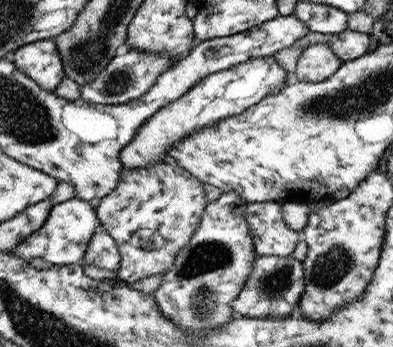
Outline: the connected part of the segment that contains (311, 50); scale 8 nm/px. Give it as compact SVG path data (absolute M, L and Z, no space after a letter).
M315 44L301 52L296 75L299 81L323 82L332 77L342 64L343 61L327 44Z

